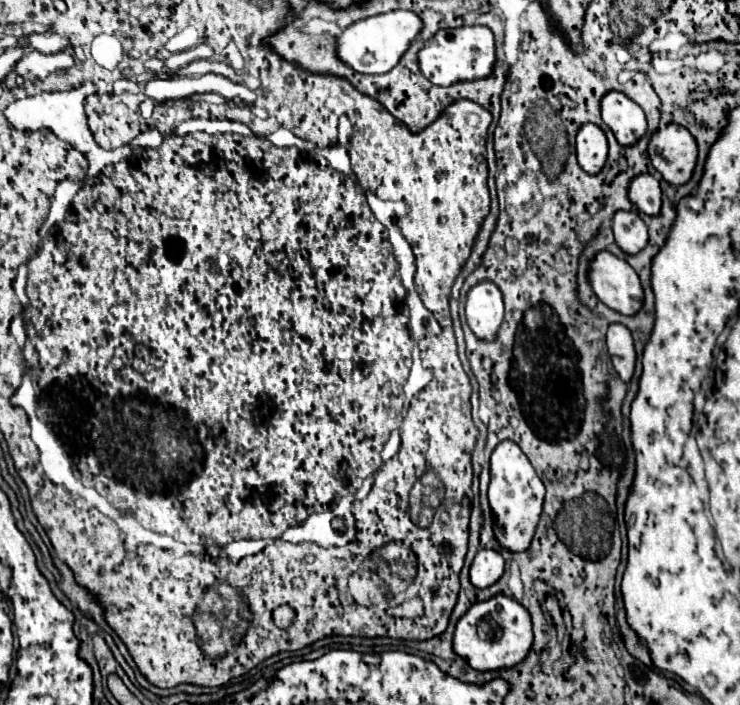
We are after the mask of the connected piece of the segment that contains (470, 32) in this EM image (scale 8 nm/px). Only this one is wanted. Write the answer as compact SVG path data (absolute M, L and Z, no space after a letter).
M460 26L452 30L440 30L430 46L422 48L418 54L422 74L436 86L452 86L456 82L472 82L488 78L496 62L494 34L486 26Z

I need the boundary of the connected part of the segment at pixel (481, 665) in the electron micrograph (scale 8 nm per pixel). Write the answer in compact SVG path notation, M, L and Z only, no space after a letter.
M498 594L486 602L474 604L458 622L454 630L454 652L468 662L474 670L500 670L520 664L532 648L532 622L528 610L508 598Z

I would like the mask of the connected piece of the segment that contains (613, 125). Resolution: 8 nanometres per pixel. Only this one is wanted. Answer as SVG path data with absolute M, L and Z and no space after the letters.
M608 92L602 98L602 120L622 146L634 146L646 134L644 110L622 92Z

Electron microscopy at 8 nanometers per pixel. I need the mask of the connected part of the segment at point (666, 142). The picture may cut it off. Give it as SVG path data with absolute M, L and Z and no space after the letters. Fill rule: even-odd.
M676 124L660 128L650 140L650 158L662 178L674 186L682 186L692 178L698 150L696 140L688 130ZM656 148L660 152L656 152Z

